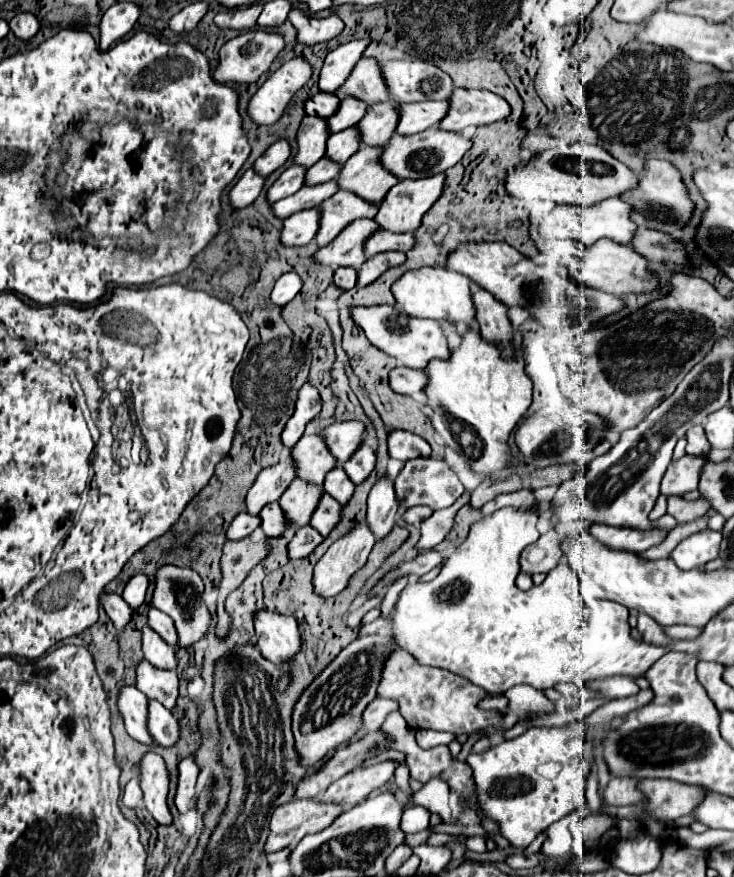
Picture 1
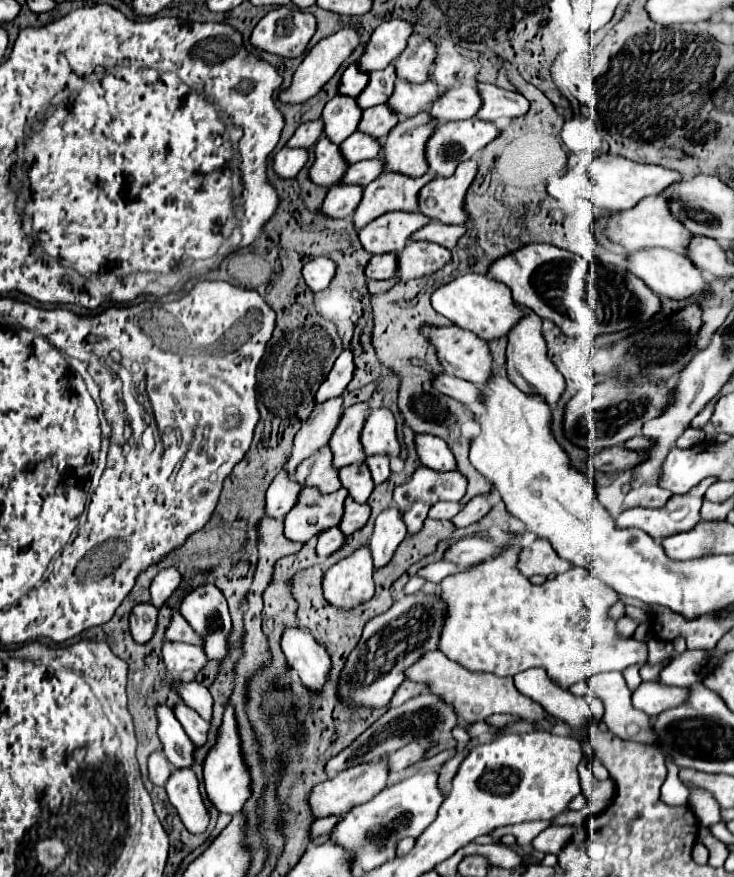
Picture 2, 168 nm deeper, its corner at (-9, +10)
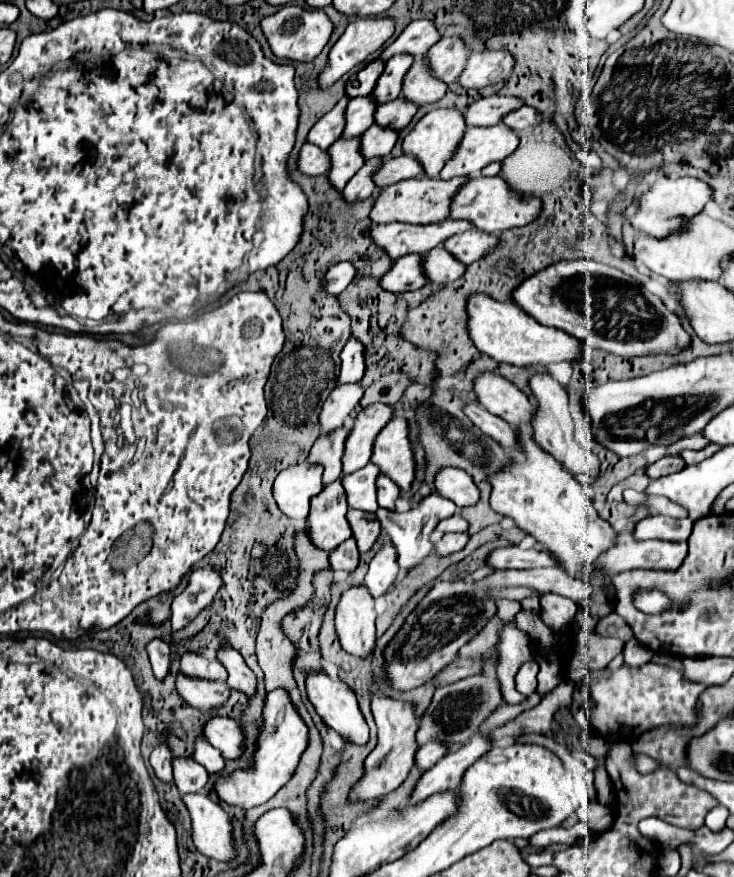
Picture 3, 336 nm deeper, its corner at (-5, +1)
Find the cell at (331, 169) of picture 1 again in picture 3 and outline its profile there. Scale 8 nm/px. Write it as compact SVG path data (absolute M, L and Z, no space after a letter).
M372 125L362 137L360 137L360 153L364 157L364 161L372 159L372 157L388 157L394 143L396 143L398 133Z

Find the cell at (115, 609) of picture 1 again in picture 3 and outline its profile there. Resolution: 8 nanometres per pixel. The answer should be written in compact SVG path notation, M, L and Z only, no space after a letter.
M156 637L156 639L146 643L146 653L148 653L150 665L154 669L154 675L158 679L164 679L164 675L168 671L168 665L170 665L170 647L168 647L168 643L162 641L160 637Z

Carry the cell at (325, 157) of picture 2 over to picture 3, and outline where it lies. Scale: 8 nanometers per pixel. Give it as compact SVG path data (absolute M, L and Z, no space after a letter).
M338 139L328 147L326 153L330 159L330 169L326 177L336 191L342 191L344 185L364 165L364 159L358 151L358 139Z

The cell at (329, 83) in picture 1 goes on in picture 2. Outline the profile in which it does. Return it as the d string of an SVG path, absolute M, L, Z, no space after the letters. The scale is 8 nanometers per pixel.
M390 20L380 24L366 44L364 56L358 60L358 66L362 66L360 70L374 72L386 68L408 46L412 32L414 24L406 20Z

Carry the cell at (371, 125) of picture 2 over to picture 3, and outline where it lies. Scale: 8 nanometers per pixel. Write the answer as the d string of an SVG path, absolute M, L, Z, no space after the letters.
M394 99L390 103L378 105L378 109L374 113L374 123L378 127L388 127L392 131L400 131L410 123L410 119L414 117L416 111L418 111L418 107L414 103L408 103L404 99Z

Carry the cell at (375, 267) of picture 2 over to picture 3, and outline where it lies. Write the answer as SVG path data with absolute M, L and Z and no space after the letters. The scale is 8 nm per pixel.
M404 255L392 263L392 267L380 277L380 285L390 293L404 293L420 289L426 283L422 275L422 257L420 255Z

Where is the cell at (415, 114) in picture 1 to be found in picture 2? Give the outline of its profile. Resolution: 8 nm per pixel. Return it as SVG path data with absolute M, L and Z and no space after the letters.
M470 82L470 84L454 86L448 92L444 92L438 100L430 104L428 112L440 122L466 120L466 118L476 118L480 106L482 106L482 98L478 94L478 88L476 84Z

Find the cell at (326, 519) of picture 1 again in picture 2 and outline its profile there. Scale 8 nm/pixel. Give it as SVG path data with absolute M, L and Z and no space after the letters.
M348 496L346 502L344 502L344 518L342 518L338 528L344 532L344 536L350 536L356 530L364 528L368 518L370 518L370 506L368 504L358 504Z

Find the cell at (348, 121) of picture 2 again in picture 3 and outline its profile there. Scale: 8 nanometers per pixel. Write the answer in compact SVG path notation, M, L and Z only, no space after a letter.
M358 97L350 99L346 105L346 125L342 131L342 139L354 139L360 137L362 131L366 131L374 123L374 103L370 97Z

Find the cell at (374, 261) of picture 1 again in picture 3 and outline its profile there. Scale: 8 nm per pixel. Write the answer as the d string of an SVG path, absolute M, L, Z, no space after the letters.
M438 245L422 255L422 271L428 283L448 285L464 275L464 265L458 263L442 245Z

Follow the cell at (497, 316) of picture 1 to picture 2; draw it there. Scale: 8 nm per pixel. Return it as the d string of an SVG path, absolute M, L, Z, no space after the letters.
M526 310L526 316L508 334L506 360L508 360L508 380L516 388L524 390L526 394L542 396L548 406L554 406L560 400L562 392L566 390L566 380L548 356L546 340L542 336L542 318L540 316L534 316L530 310Z

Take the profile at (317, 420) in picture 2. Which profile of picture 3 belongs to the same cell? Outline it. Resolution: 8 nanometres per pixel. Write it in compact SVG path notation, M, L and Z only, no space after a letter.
M350 383L350 385L336 387L330 393L330 397L326 399L326 403L322 405L320 433L328 435L330 431L336 431L336 429L344 427L350 411L356 407L362 393L364 393L364 389L360 387L360 383Z

